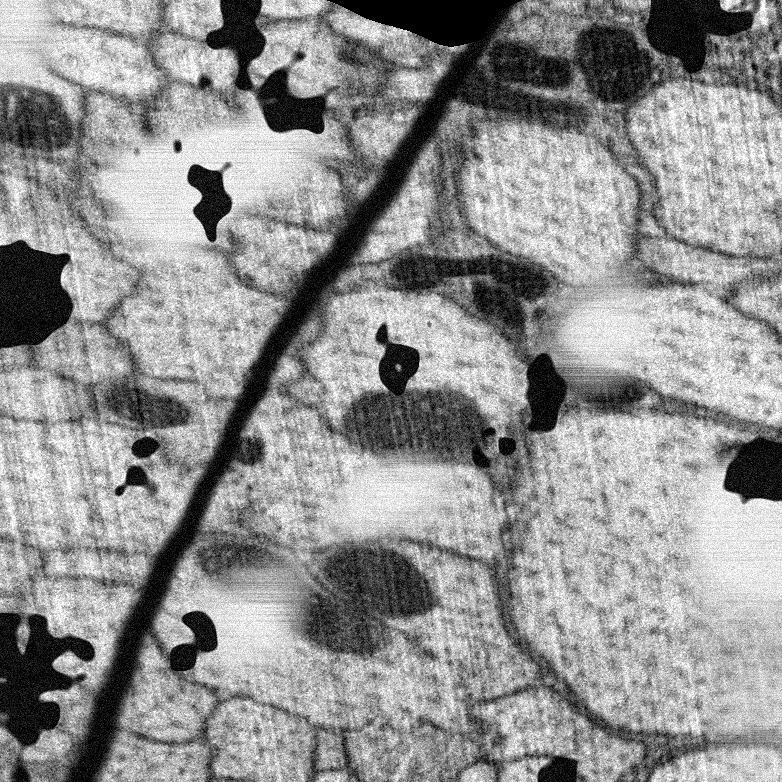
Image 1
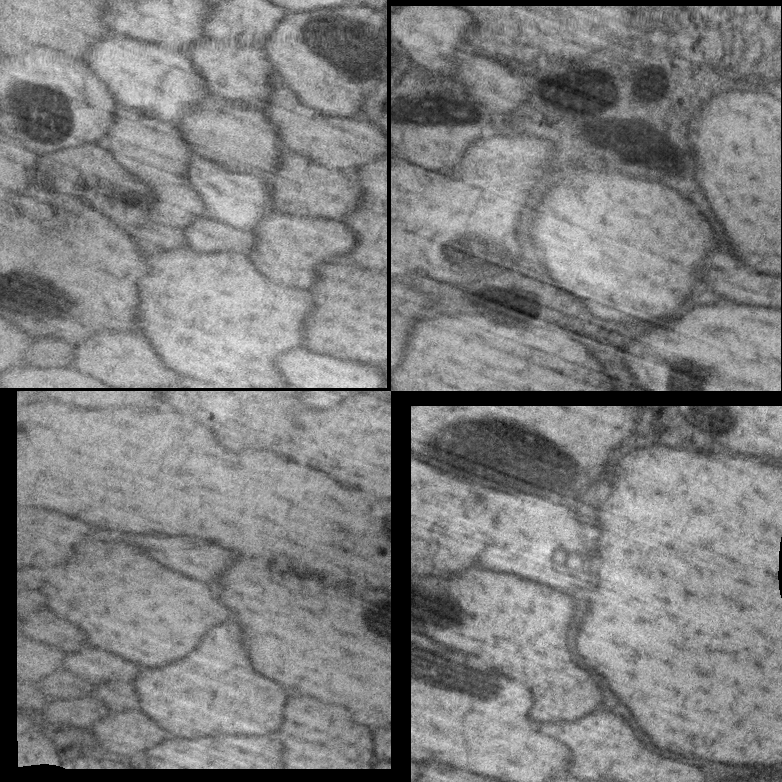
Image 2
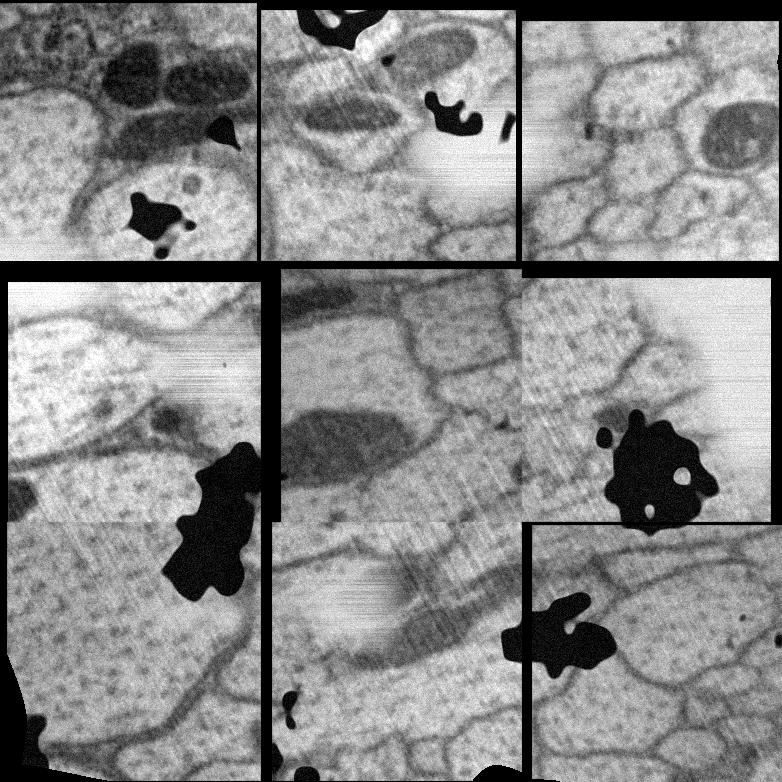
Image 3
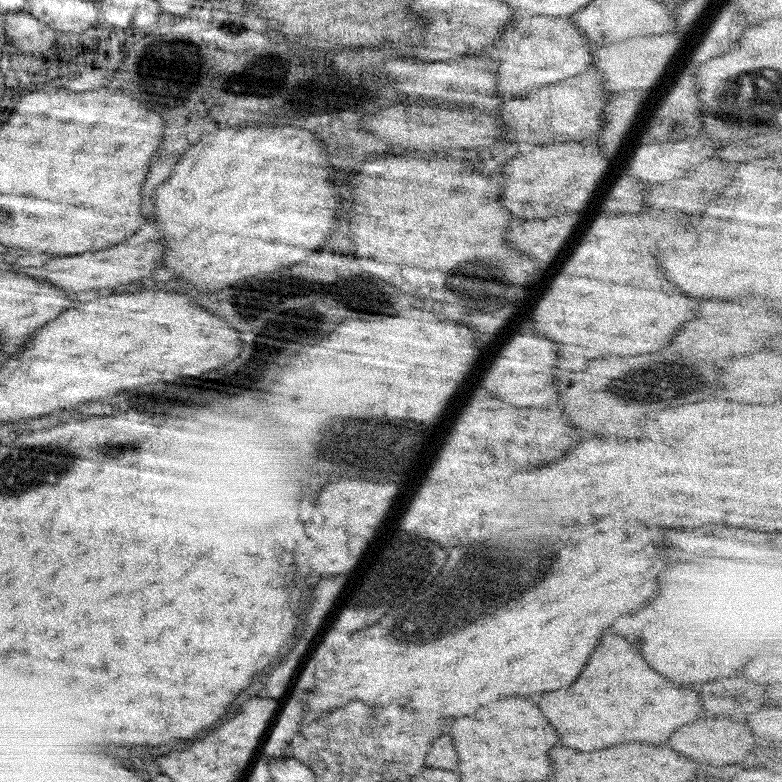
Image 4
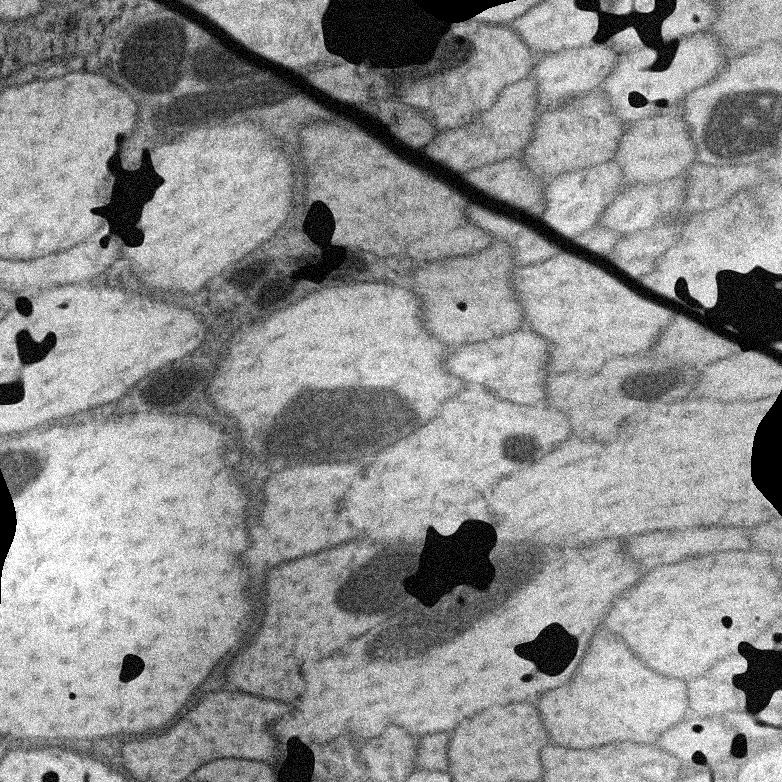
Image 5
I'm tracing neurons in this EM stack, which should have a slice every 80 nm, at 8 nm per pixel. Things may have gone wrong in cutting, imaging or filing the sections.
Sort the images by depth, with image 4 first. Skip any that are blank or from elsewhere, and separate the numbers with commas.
4, 1, 5, 3, 2

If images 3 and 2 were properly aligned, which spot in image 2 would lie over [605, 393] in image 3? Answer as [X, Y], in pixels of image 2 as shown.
[159, 373]

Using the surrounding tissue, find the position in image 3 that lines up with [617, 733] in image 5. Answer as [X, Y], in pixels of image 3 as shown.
[624, 742]

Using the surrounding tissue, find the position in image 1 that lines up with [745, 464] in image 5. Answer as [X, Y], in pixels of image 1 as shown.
[64, 489]

